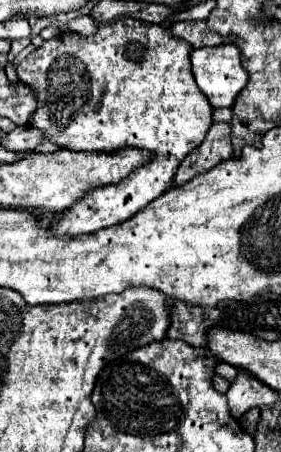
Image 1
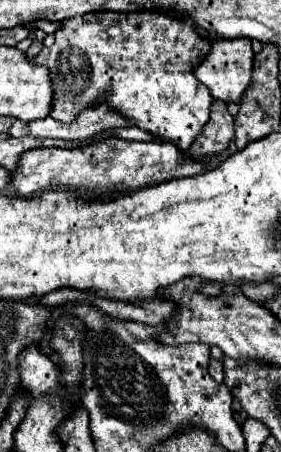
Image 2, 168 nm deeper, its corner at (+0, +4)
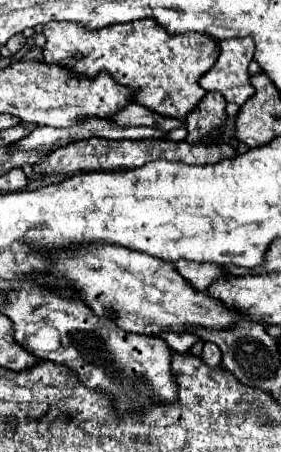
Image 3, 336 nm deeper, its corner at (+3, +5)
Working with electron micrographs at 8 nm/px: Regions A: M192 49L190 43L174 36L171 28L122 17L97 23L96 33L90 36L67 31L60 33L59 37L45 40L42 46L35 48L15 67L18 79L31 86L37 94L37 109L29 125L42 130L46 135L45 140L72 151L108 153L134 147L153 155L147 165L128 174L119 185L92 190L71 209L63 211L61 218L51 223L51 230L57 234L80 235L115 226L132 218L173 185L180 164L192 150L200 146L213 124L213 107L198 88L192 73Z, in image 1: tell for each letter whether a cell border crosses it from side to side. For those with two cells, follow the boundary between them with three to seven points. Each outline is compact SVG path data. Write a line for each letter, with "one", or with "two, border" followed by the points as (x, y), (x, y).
A: one

